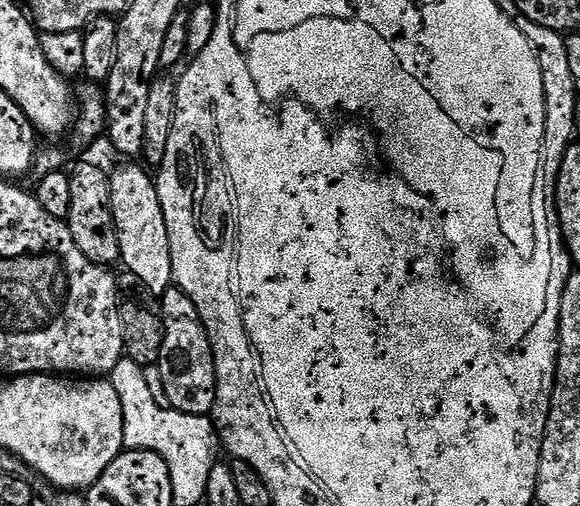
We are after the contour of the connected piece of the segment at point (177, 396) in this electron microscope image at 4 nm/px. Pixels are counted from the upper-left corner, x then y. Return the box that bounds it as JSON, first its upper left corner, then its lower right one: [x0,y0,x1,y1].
[158,289,216,416]

